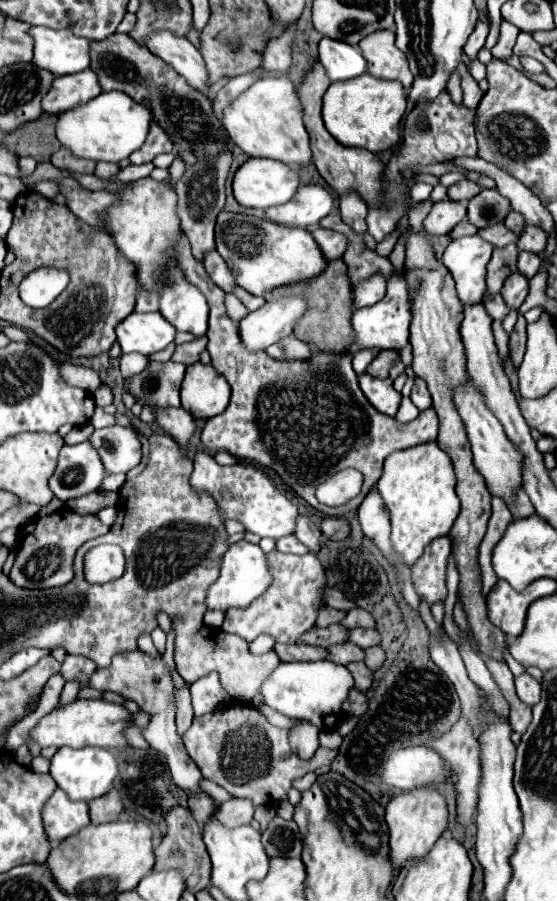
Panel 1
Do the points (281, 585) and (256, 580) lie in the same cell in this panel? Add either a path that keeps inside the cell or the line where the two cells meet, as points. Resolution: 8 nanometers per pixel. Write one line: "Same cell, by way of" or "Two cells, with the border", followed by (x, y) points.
Two cells, with the border (225, 613), (231, 609), (247, 608), (270, 587), (273, 576), (270, 572), (270, 565), (268, 564), (266, 554)

